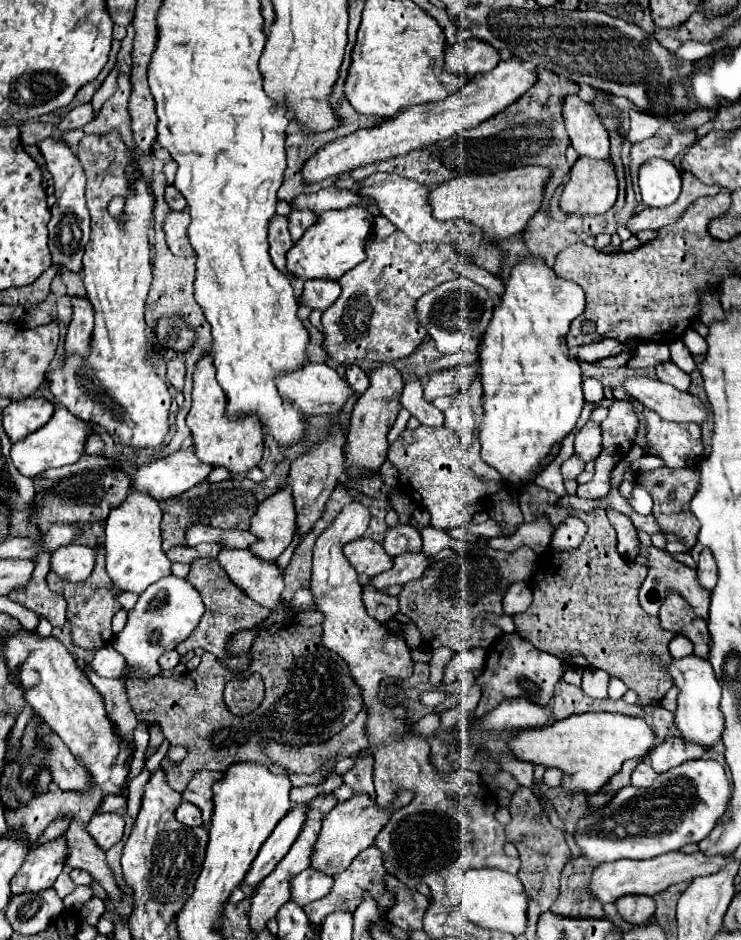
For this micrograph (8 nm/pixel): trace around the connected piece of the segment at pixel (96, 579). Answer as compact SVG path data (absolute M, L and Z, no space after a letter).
M96 545L94 549L98 549L96 555L96 567L92 571L92 575L88 577L88 581L84 583L68 583L64 579L60 579L56 573L48 573L48 587L56 593L62 593L68 601L68 621L72 623L72 639L76 647L82 649L100 649L106 643L110 643L112 639L112 617L122 609L120 603L116 601L116 597L122 593L120 587L116 587L106 573L104 567L104 545Z

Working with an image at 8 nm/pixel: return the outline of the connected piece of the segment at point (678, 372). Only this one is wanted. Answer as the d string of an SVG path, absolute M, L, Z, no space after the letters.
M664 361L664 363L658 363L656 367L656 375L660 381L680 389L680 391L688 391L688 385L690 385L690 375L684 373L676 363L672 361Z

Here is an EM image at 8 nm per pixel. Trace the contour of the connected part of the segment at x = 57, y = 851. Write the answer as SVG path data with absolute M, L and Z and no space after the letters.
M62 835L36 849L30 849L26 853L24 863L10 881L12 893L20 895L26 891L50 889L56 877L62 873L66 857L68 857L68 847Z

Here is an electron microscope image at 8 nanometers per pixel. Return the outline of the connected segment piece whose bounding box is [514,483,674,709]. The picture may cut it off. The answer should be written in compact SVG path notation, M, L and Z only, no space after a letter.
M535 483L527 485L524 489L525 491L522 491L519 499L524 521L532 521L536 511L544 510L545 515L550 517L552 525L556 527L558 521L564 521L564 517L576 515L588 525L588 533L578 549L566 551L566 553L550 553L542 559L538 573L532 577L534 601L528 607L528 611L514 615L518 633L524 639L528 639L536 649L552 653L552 655L560 657L564 663L568 663L572 659L572 665L576 665L576 667L590 665L590 667L606 671L608 675L616 675L618 679L622 679L626 683L628 689L632 689L638 695L638 701L636 701L638 707L646 709L650 705L658 705L662 701L662 697L668 693L668 689L672 687L672 679L660 667L654 667L650 663L650 657L658 655L660 659L668 661L670 659L668 643L674 637L674 633L662 629L658 617L648 615L638 603L638 589L646 579L646 567L624 559L616 551L616 531L608 523L604 509L598 509L598 507L592 511L565 509L557 505L559 497L555 493L539 487Z

